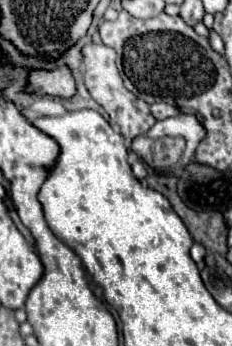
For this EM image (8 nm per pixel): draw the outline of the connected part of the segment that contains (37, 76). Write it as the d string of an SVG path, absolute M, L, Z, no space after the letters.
M67 65L55 67L51 71L47 69L31 69L27 75L27 93L37 93L37 95L51 95L51 97L59 97L59 99L71 99L77 93L77 85L75 85L75 77L71 73L71 69Z

